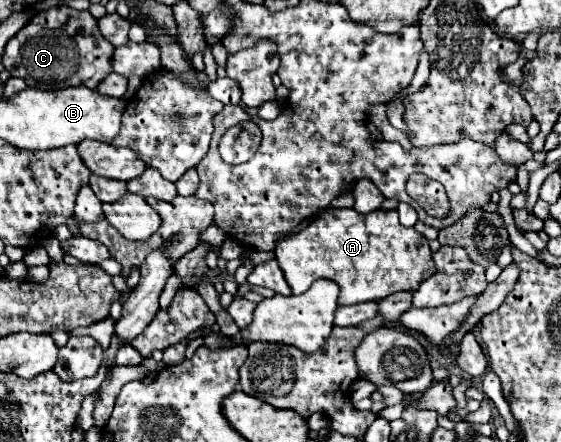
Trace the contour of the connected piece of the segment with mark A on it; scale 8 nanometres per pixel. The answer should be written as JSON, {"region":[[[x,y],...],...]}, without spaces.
{"region":[[[336,208],[324,212],[316,222],[296,236],[282,238],[276,246],[276,260],[284,272],[292,294],[304,294],[314,280],[328,278],[342,290],[338,304],[378,302],[390,294],[410,290],[434,274],[428,240],[414,228],[398,222],[398,212],[358,214],[354,208]]]}

